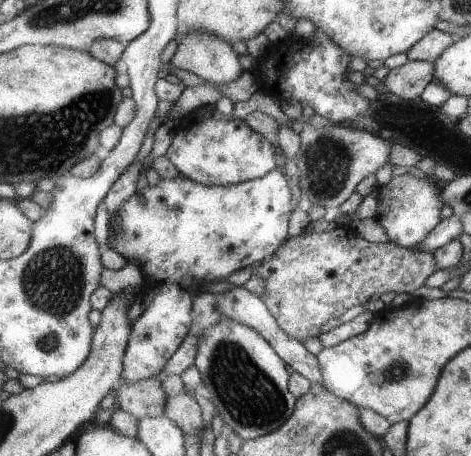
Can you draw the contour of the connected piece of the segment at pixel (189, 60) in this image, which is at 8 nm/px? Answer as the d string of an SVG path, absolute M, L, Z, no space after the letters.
M201 32L192 33L178 46L168 63L216 86L231 84L244 73L237 48Z

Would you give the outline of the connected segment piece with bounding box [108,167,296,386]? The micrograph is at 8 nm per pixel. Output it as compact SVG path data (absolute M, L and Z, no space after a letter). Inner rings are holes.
M279 167L269 172L265 177L233 185L206 186L180 175L173 181L161 180L157 186L147 185L130 200L127 200L119 216L121 227L115 231L114 227L110 225L108 248L121 254L121 256L126 259L127 264L135 264L145 280L156 281L159 283L159 286L149 294L148 308L133 326L132 340L130 341L130 346L128 347L124 359L124 372L122 373L119 386L123 384L123 379L126 379L129 383L139 383L140 381L158 376L168 364L169 360L179 351L186 337L190 334L190 329L194 324L195 318L193 308L194 298L198 294L197 283L203 282L203 280L209 282L225 281L235 272L245 269L246 267L251 267L255 265L255 262L261 262L261 260L263 261L263 258L267 258L267 256L275 255L275 252L282 246L282 243L285 243L290 238L291 220L295 210L296 208L293 208L293 190L291 190L291 186L289 186L289 180L287 180L284 170ZM191 286L196 288L196 290L193 290L193 292L188 290Z

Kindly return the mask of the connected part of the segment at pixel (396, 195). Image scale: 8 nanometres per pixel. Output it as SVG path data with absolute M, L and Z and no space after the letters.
M416 167L404 175L391 178L385 186L376 188L383 191L380 199L380 206L383 208L380 210L378 220L385 229L388 242L392 244L415 249L443 220L444 203L440 193L442 185L433 178L424 176Z

